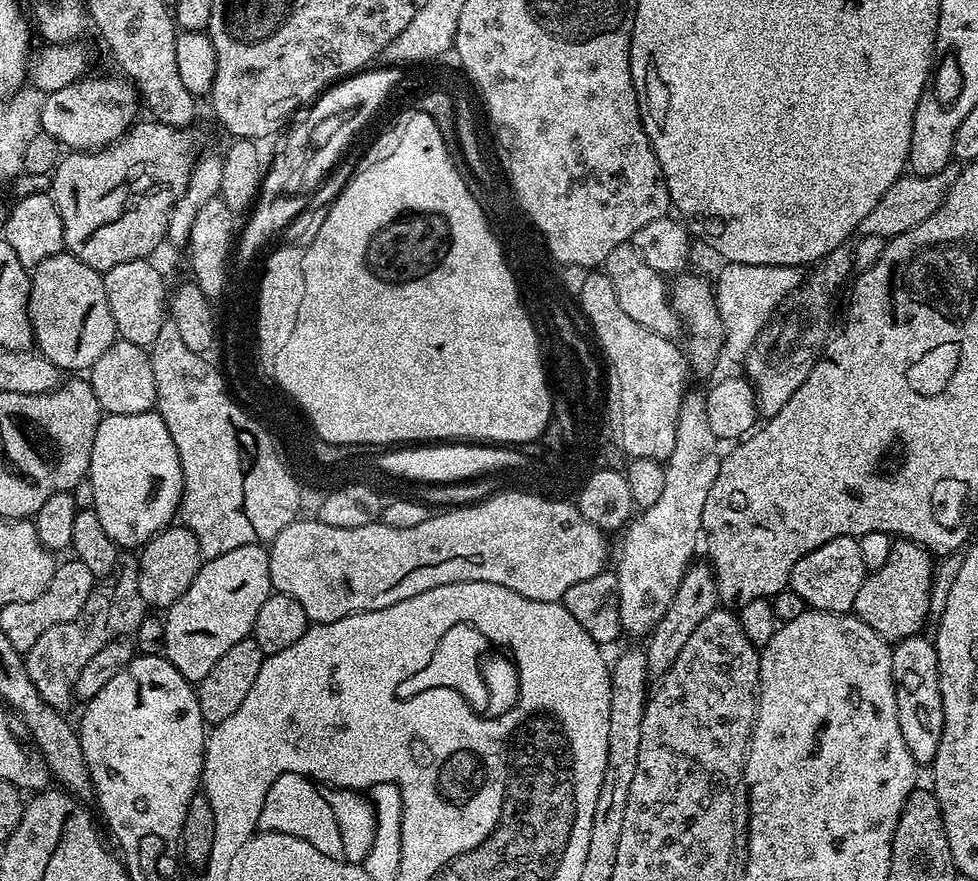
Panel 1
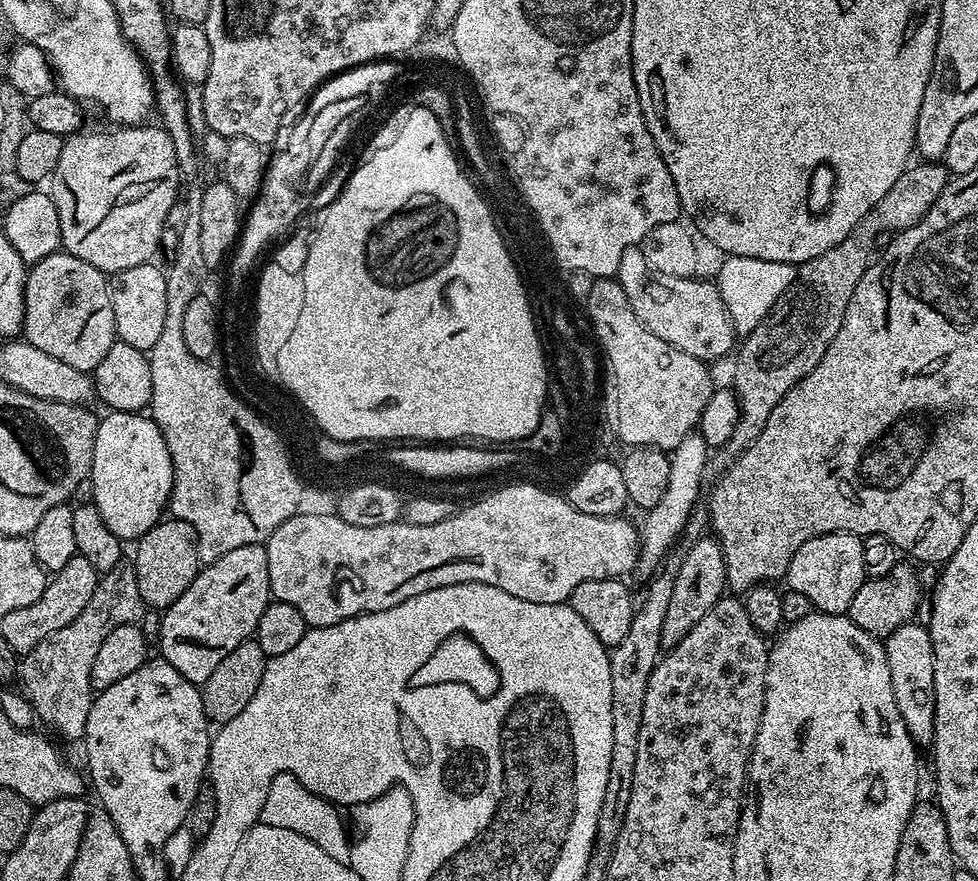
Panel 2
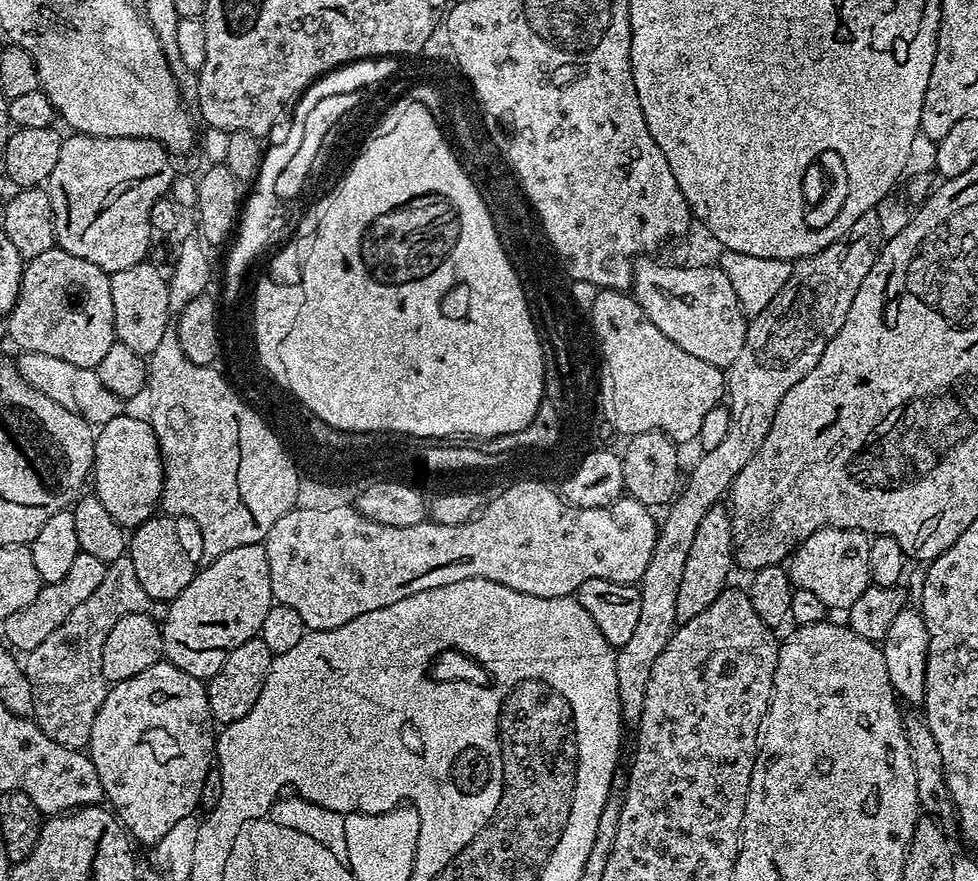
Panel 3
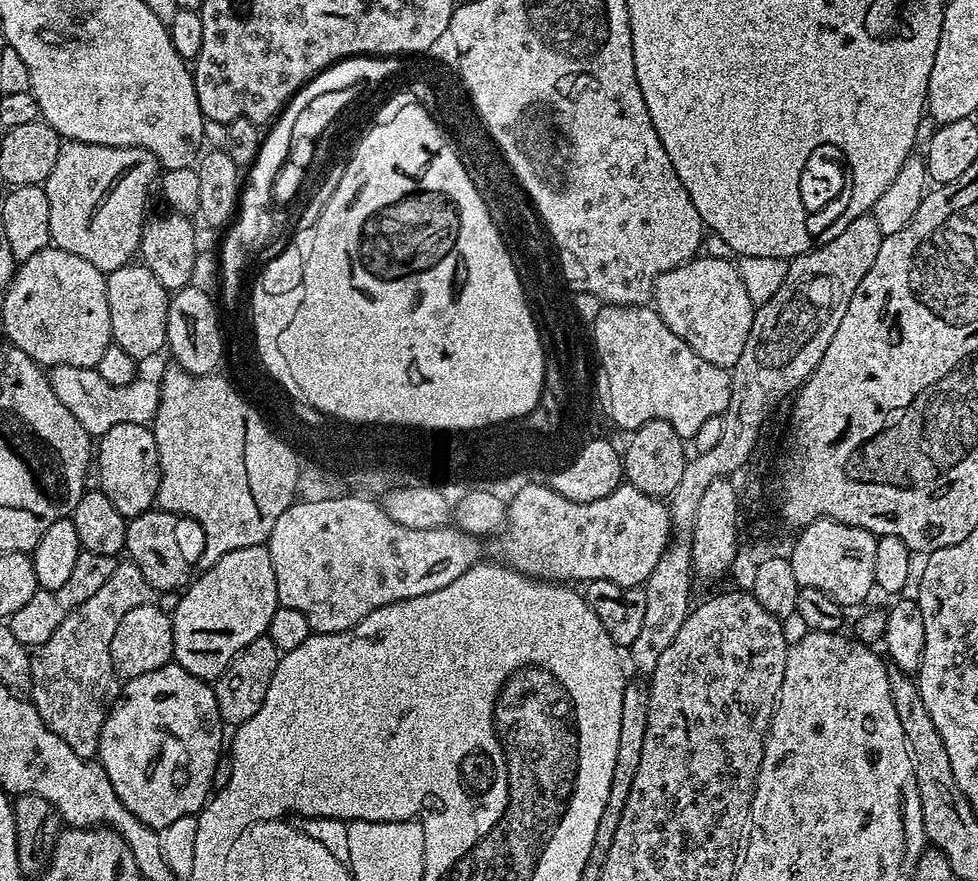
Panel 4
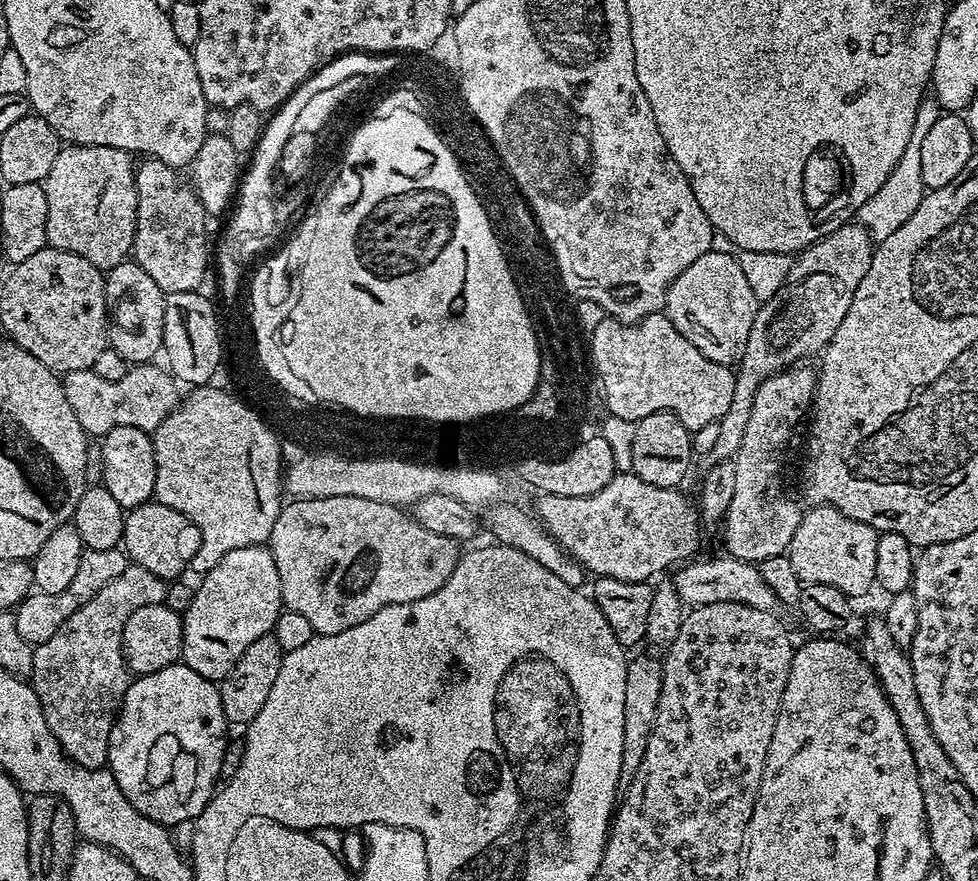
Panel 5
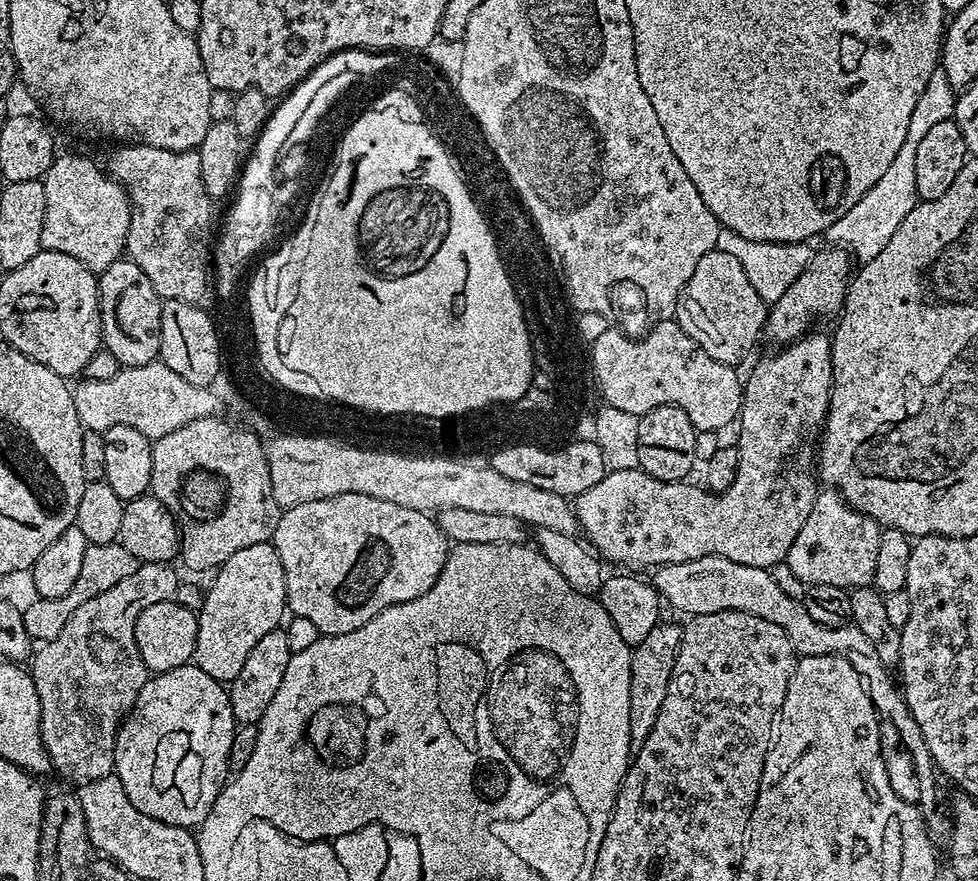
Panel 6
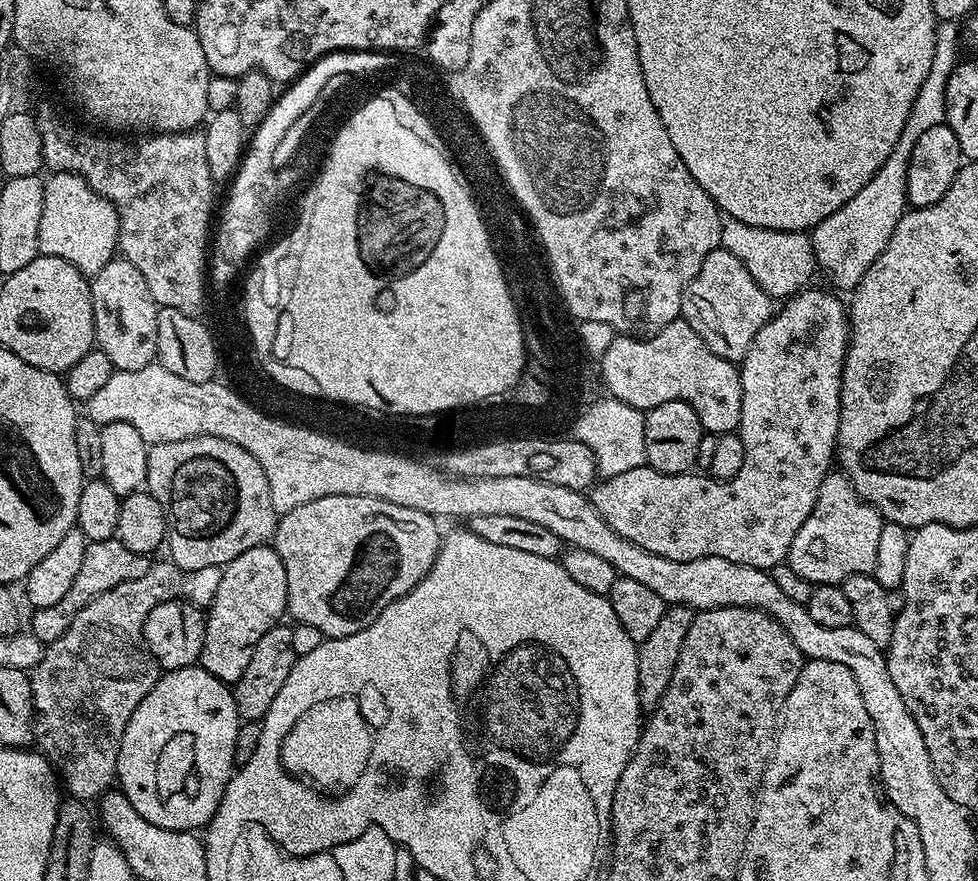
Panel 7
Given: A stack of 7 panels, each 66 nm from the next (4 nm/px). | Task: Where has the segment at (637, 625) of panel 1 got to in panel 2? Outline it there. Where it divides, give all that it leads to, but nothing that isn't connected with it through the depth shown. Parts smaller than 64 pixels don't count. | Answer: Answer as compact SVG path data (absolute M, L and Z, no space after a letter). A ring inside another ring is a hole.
M698 434L682 438L676 448L670 452L670 482L666 486L666 494L662 494L658 506L647 509L644 525L639 525L640 558L639 571L652 574L661 567L660 563L668 556L672 543L687 529L689 520L693 519L696 503L700 500L700 487L704 484L704 471L708 468L708 443Z

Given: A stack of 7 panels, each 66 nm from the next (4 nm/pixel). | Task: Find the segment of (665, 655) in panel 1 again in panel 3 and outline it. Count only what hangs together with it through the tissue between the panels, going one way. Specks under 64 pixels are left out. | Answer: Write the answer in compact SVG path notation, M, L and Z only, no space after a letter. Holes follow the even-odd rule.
M723 503L712 505L702 517L702 523L694 533L694 543L690 546L690 554L686 558L686 567L682 570L682 583L678 586L677 621L683 622L694 618L694 614L702 614L718 594L729 587L728 575L734 569L734 553L732 551L732 518L729 509Z

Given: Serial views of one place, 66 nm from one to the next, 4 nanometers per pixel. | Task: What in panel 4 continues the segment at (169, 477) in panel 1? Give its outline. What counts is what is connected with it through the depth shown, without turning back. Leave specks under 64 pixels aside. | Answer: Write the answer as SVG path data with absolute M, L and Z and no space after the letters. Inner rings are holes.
M122 422L118 426L114 426L114 430L106 430L106 434L99 437L94 464L99 468L101 474L99 491L104 492L106 498L110 498L110 502L114 502L114 510L118 510L118 514L131 518L149 511L156 504L156 495L160 485L160 459L156 439L148 424Z

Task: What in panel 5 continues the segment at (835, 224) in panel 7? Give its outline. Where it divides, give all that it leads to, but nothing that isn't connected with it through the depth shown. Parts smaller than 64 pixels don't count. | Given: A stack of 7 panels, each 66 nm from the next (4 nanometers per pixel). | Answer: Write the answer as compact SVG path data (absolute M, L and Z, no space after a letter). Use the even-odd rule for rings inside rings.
M926 98L918 108L918 116L914 122L914 131L906 151L898 160L898 164L891 171L886 182L878 188L873 197L867 199L857 212L859 223L863 224L871 233L875 241L885 240L898 230L907 218L917 210L922 198L926 195L926 189L922 182L922 141L926 133L934 126L934 122L942 115L942 110L935 99Z

